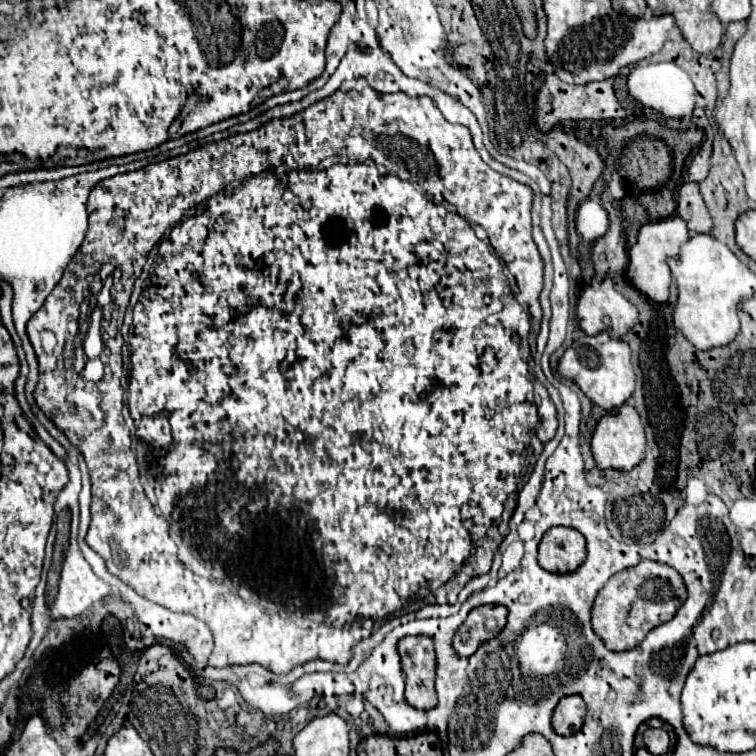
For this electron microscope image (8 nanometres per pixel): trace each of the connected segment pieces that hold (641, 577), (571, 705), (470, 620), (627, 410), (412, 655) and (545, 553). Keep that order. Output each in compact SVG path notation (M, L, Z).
M642 560L636 566L614 574L598 592L592 602L592 626L608 650L632 650L652 628L672 620L684 600L686 588L682 576L674 568Z
M564 696L554 708L552 728L560 736L572 736L580 732L584 724L584 716L586 716L584 700L580 696Z
M488 604L474 608L452 638L452 648L456 656L472 656L484 640L490 640L492 636L496 636L496 632L500 632L500 628L504 628L504 620L504 606Z
M622 404L616 410L616 414L606 414L600 418L592 436L592 456L600 470L608 470L608 468L632 470L634 466L640 464L640 460L644 460L644 452L646 452L644 428L638 412L630 404Z
M406 636L398 642L402 672L406 680L404 698L412 708L428 710L436 706L436 652L432 640L424 636Z
M550 528L538 546L538 564L548 572L572 572L586 556L586 540L574 528Z

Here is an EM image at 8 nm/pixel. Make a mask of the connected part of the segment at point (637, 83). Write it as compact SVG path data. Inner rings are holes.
M672 62L636 66L628 76L628 92L636 102L664 114L666 118L690 118L694 110L694 84L690 76Z

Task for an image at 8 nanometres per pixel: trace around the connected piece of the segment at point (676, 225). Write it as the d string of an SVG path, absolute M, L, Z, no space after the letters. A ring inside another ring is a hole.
M670 216L670 218L658 220L658 222L646 222L640 228L636 244L628 250L626 276L652 302L664 304L668 300L668 288L670 288L670 282L672 282L672 274L670 274L670 268L666 264L666 258L672 256L672 254L678 254L680 252L680 246L688 238L690 238L690 234L688 234L686 222L680 216Z

